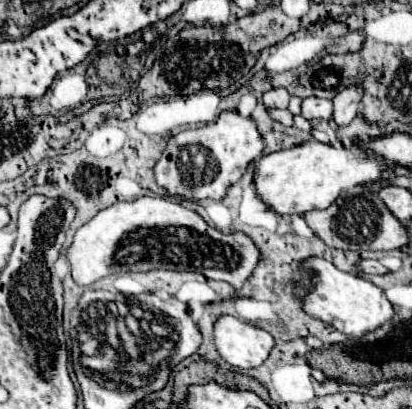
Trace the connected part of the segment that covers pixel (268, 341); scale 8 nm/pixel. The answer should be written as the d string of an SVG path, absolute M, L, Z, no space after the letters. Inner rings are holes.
M219 316L215 322L215 346L219 356L233 368L251 370L261 366L275 340L269 332L241 322L235 316Z

